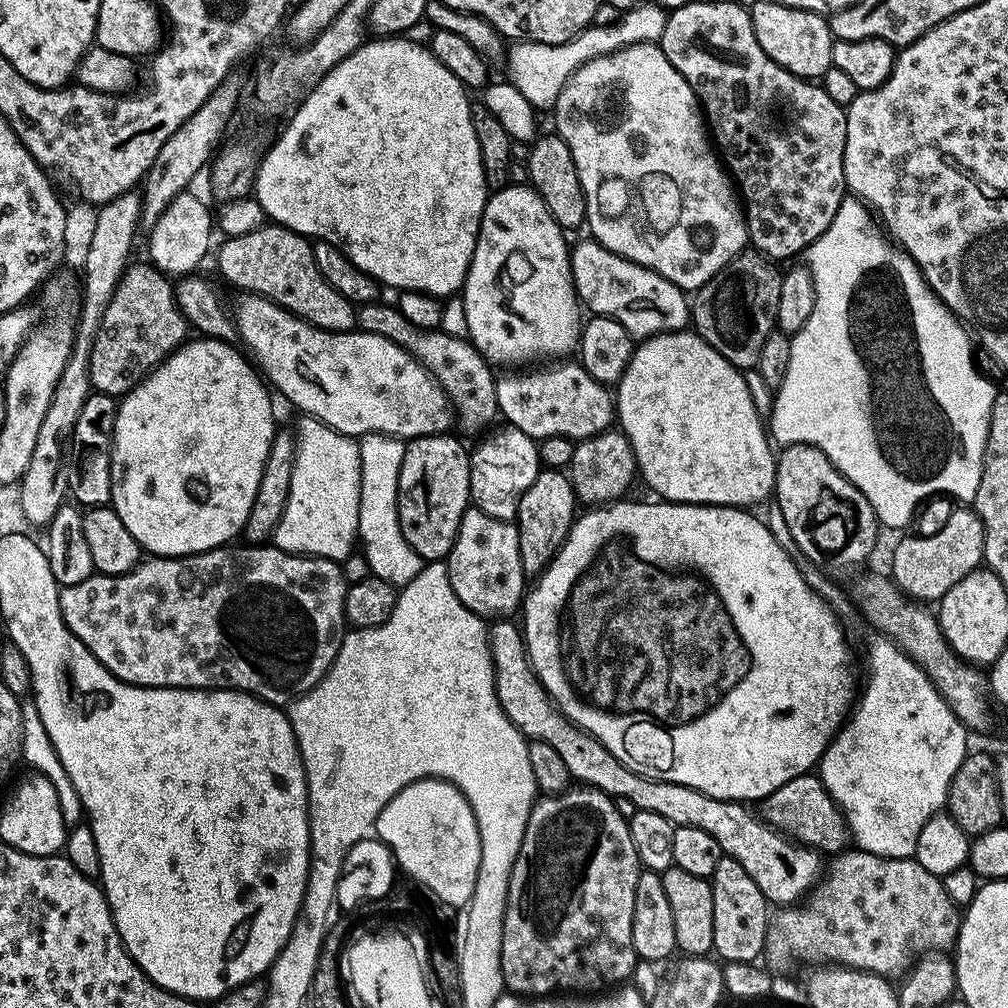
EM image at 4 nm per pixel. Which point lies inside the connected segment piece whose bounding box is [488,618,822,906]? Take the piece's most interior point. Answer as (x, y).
(785, 871)

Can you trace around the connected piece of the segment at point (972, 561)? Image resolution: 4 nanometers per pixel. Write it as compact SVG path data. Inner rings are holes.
M971 507L956 508L936 532L924 536L906 536L897 544L892 554L890 575L909 599L938 602L951 586L983 563L985 530L981 518Z

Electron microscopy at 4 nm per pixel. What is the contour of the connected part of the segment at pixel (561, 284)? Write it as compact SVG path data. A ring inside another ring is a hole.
M509 183L502 189L493 191L489 195L484 213L482 214L482 222L480 223L480 233L478 234L478 242L474 246L474 258L470 262L470 270L464 279L462 289L462 299L465 304L467 325L469 326L469 334L467 339L472 341L474 347L482 353L485 358L493 365L499 364L520 364L516 366L524 366L527 360L542 360L544 362L547 356L558 356L554 358L568 358L579 349L580 346L580 329L582 327L582 305L576 294L576 287L572 281L572 257L570 255L570 240L567 240L565 229L558 226L558 222L554 222L554 218L550 214L550 210L546 210L546 202L542 202L542 198L527 183L521 184Z

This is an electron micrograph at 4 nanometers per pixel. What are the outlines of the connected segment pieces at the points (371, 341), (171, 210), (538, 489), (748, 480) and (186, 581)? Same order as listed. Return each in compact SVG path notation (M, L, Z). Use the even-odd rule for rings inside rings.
M244 294L236 304L234 321L239 339L256 355L255 363L273 389L277 388L304 416L313 416L335 432L353 438L373 434L411 438L438 436L454 424L454 409L438 381L402 346L378 334L353 330L327 332L306 323L264 296Z
M185 190L166 206L162 218L152 227L148 238L148 256L156 268L172 278L181 278L195 273L196 267L204 260L208 252L208 243L212 240L214 233L214 216L208 213L208 208L192 193L192 190Z
M541 469L532 486L519 499L514 519L525 577L539 576L556 557L556 551L563 546L575 520L574 506L576 507L575 492L569 475L561 469Z
M694 330L663 332L641 339L633 347L630 362L614 388L615 419L634 450L639 475L660 495L657 497L677 504L744 506L760 504L764 496L773 495L776 456L744 376Z
M248 544L244 548L232 548L236 546L225 546L223 548L211 548L205 552L196 552L192 556L162 556L159 558L144 558L136 567L132 568L126 574L121 576L101 576L94 574L90 578L86 578L86 582L78 582L77 584L66 584L60 590L60 609L62 610L62 618L66 622L68 629L78 637L90 650L90 654L94 654L94 658L98 658L98 662L102 662L102 666L106 666L106 670L110 670L110 674L114 674L123 684L136 684L140 688L195 688L197 690L207 690L209 688L233 688L236 692L248 692L252 696L258 697L259 700L265 700L268 704L277 706L287 706L302 695L303 692L310 691L320 679L326 674L326 670L334 662L334 658L340 649L340 643L344 640L346 631L346 621L344 616L344 607L346 606L346 596L349 584L344 580L344 569L337 561L327 560L321 556L302 556L294 552L284 552L281 548L263 544Z

